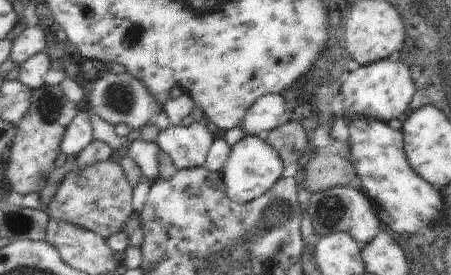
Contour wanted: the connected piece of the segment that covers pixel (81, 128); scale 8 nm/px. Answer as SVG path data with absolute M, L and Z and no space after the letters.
M84 105L79 114L70 122L62 142L60 142L60 153L68 156L77 156L92 140L93 128L90 122L88 108Z

